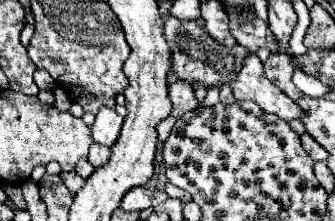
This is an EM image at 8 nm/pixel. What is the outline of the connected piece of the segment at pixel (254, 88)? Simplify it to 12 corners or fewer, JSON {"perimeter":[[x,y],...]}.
{"perimeter":[[253,53],[231,83],[235,99],[285,121],[307,113],[277,89]]}

